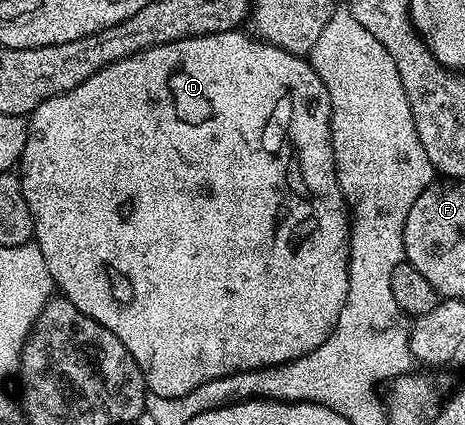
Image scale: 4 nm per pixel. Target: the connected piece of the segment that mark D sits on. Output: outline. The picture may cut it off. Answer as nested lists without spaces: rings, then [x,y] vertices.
[[[236,31],[233,33],[218,33],[217,35],[201,35],[193,39],[177,39],[173,43],[161,43],[161,47],[149,47],[132,57],[126,57],[113,62],[107,68],[97,71],[85,83],[73,87],[67,93],[49,98],[41,103],[29,115],[27,122],[27,138],[25,139],[25,151],[21,155],[17,172],[21,191],[25,195],[25,203],[29,203],[29,211],[35,217],[34,244],[41,247],[41,255],[45,255],[45,267],[49,267],[49,275],[54,288],[62,296],[67,298],[77,311],[89,315],[97,323],[104,325],[133,355],[137,367],[141,367],[143,382],[147,384],[148,394],[156,397],[176,397],[193,391],[193,387],[201,387],[201,383],[209,383],[209,379],[221,379],[225,375],[233,375],[237,371],[253,371],[264,369],[274,365],[284,365],[290,361],[301,359],[309,355],[333,331],[337,319],[341,319],[341,307],[345,307],[345,295],[349,295],[349,271],[347,259],[351,256],[351,222],[347,201],[343,198],[343,192],[339,186],[339,180],[335,174],[335,160],[333,159],[333,147],[331,146],[331,104],[329,103],[329,91],[325,91],[325,83],[317,75],[317,71],[311,65],[306,56],[290,53],[281,47],[271,45],[267,41],[261,41],[250,32]]]

